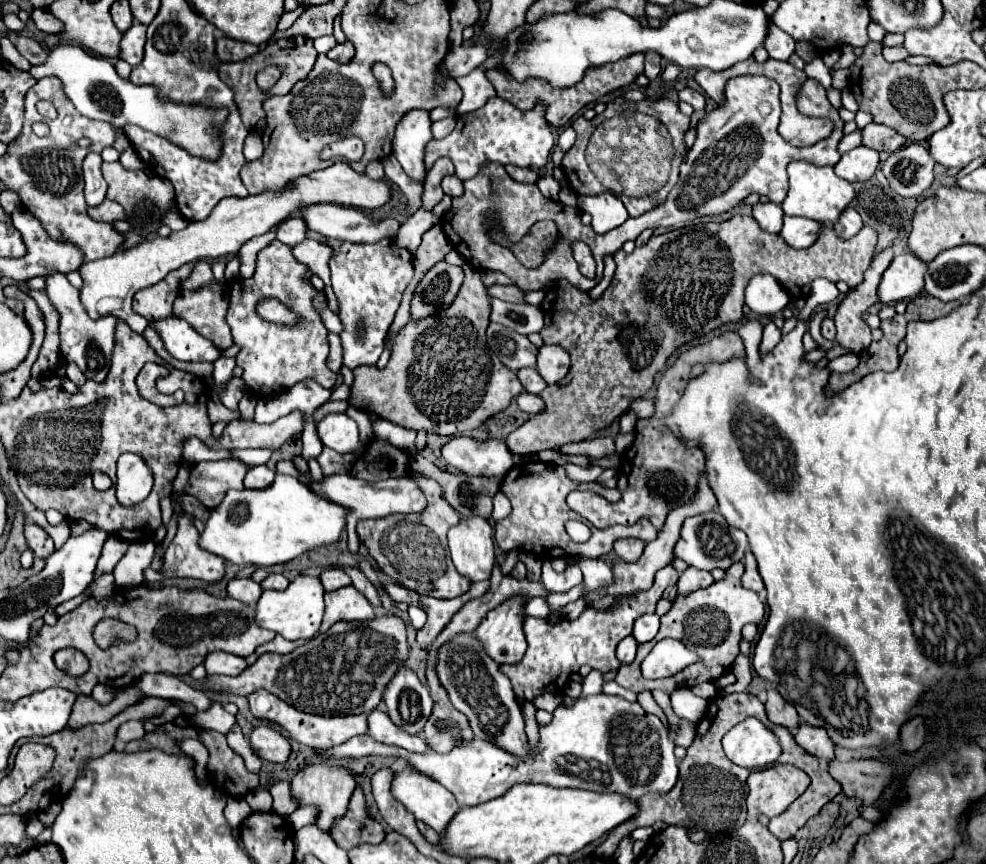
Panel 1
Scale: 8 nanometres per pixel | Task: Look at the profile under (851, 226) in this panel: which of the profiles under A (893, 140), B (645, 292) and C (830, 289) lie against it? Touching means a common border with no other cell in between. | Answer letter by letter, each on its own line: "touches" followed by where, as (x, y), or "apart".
A: apart
B: touches (843, 237)
C: apart

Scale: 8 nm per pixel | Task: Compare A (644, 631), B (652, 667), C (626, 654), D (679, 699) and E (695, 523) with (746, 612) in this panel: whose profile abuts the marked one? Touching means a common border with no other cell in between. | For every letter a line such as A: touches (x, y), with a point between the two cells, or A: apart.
A: touches (655, 635)
B: touches (672, 674)
C: touches (634, 658)
D: touches (681, 687)
E: touches (733, 564)

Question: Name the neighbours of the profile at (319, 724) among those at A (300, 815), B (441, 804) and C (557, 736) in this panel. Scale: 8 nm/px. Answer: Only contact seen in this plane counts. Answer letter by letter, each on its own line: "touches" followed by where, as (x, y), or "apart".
A: apart
B: apart
C: touches (344, 742)

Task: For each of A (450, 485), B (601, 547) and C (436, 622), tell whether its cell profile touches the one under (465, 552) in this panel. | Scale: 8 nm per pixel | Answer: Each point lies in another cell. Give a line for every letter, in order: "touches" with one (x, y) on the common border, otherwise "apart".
A: touches (475, 514)
B: touches (493, 537)
C: touches (480, 580)

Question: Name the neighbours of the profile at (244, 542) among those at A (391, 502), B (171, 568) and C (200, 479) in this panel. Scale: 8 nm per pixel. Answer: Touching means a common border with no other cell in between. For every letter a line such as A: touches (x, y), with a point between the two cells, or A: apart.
A: touches (342, 507)
B: touches (207, 551)
C: touches (224, 496)

